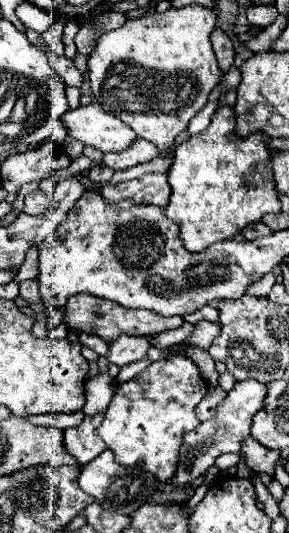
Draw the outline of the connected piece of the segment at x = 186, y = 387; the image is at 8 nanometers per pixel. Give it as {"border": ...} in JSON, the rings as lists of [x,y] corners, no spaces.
{"border":[[[197,322],[189,338],[173,346],[171,352],[163,352],[161,360],[153,362],[141,374],[115,388],[113,400],[105,412],[105,420],[97,428],[97,434],[105,440],[107,448],[113,450],[117,464],[137,464],[141,470],[151,472],[161,482],[169,482],[175,476],[183,434],[199,424],[195,408],[207,394],[207,384],[201,378],[199,368],[183,352],[183,348],[192,345],[207,350],[220,332],[219,322]]]}

